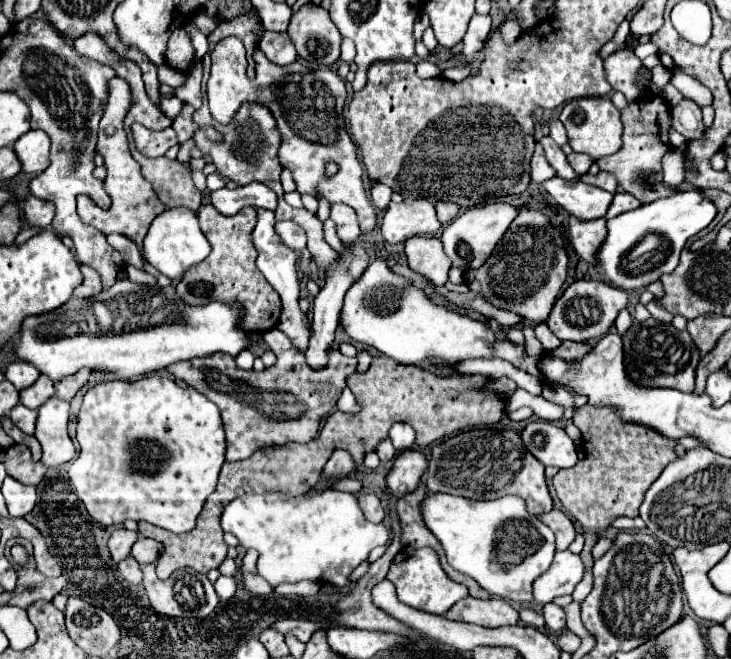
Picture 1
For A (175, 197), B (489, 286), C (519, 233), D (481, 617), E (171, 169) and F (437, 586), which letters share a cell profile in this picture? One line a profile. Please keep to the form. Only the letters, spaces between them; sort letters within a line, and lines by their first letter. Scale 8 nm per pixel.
A E
B C
D
F

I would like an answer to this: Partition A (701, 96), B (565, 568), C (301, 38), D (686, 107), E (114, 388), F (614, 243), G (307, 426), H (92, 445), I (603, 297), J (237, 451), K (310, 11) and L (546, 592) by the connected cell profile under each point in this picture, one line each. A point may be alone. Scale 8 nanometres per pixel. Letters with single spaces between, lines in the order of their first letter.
A
B L
C K
D
E H
F
G J
I

